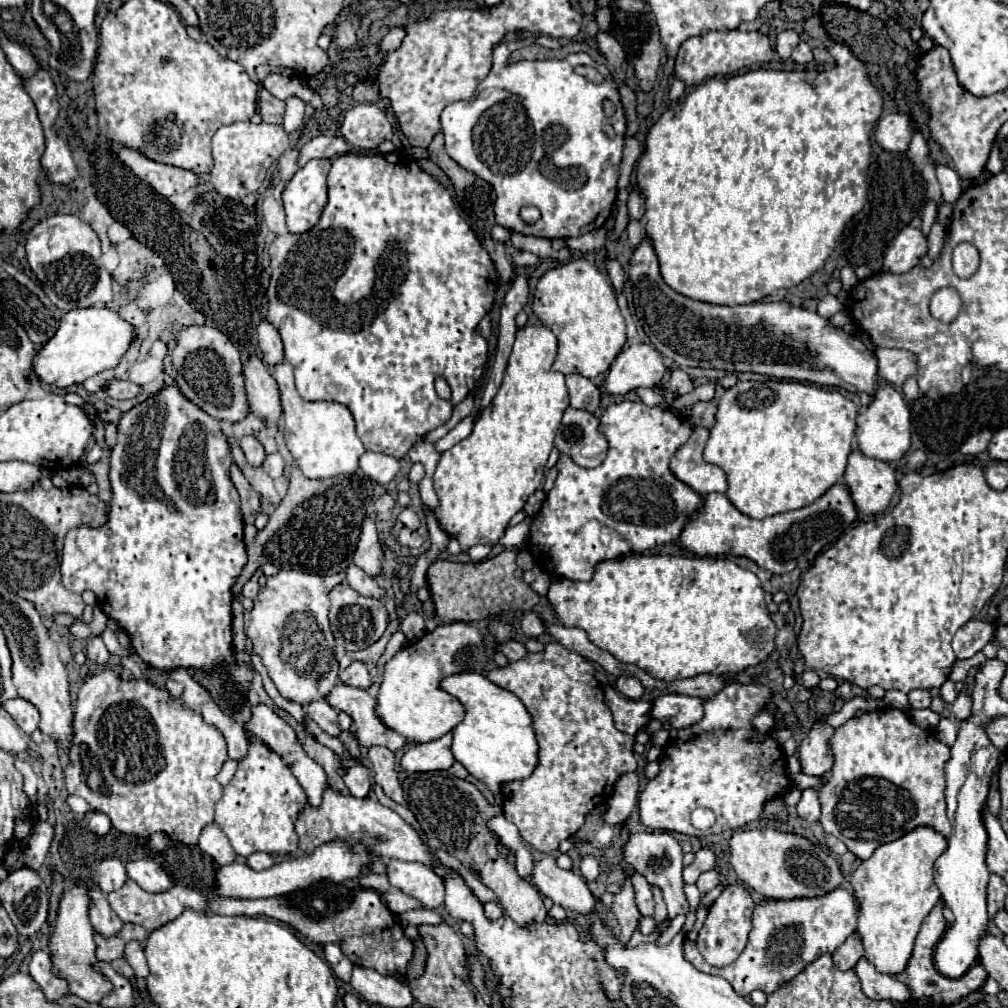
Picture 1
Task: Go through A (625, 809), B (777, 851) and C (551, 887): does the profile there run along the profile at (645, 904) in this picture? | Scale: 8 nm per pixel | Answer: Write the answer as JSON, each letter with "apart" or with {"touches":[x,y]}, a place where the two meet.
{"A":"apart","B":"apart","C":"apart"}

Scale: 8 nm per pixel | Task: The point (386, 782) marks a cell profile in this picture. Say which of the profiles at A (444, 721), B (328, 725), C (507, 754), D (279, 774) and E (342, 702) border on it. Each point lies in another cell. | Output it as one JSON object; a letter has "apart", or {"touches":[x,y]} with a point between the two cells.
{"A":"apart","B":"apart","C":"apart","D":"apart","E":{"touches":[384,746]}}

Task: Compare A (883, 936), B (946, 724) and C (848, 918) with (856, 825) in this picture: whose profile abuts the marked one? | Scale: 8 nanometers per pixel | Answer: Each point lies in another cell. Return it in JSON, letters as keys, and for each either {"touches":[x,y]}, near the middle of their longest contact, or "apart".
{"A":{"touches":[906,833]},"B":{"touches":[941,740]},"C":"apart"}

